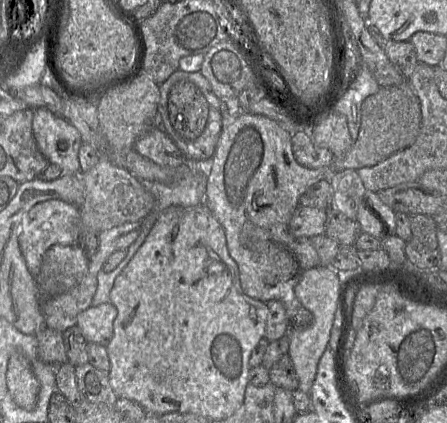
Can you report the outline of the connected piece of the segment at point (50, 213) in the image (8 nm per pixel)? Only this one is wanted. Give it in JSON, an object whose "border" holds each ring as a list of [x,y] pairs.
{"border":[[[50,199],[34,205],[20,224],[18,242],[28,271],[36,278],[40,272],[42,258],[53,245],[77,244],[81,231],[79,207],[59,199]]]}

